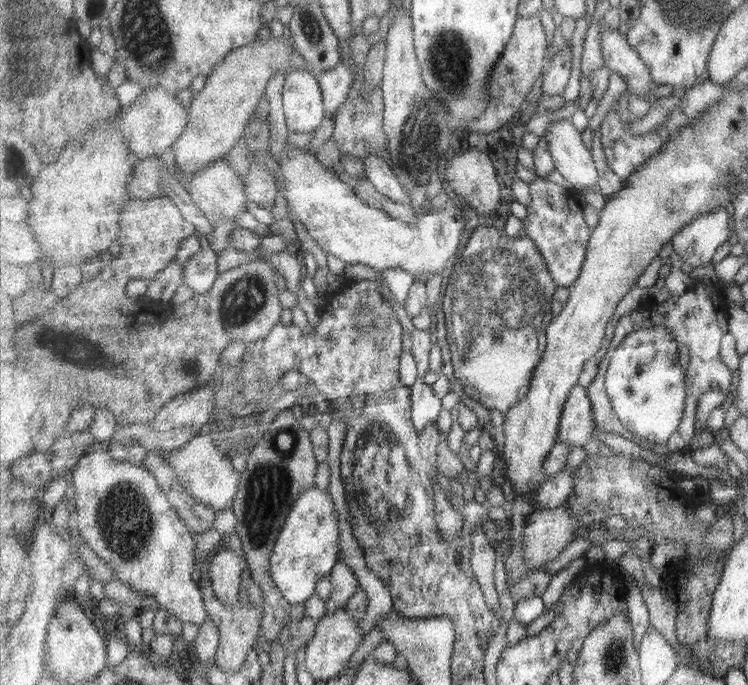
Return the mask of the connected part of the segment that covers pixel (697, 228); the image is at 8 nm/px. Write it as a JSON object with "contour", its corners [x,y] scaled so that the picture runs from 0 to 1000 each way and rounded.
{"contour":[[[961,302],[932,317],[910,331],[900,346],[900,364],[913,382],[929,390],[951,384],[959,362],[975,350],[975,318],[979,315],[975,302]]]}

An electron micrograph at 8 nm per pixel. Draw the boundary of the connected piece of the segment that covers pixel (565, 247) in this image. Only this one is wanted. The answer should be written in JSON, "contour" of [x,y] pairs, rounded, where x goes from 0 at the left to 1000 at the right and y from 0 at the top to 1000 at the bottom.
{"contour":[[[723,258],[710,266],[707,280],[710,295],[703,299],[705,315],[698,321],[698,336],[715,352],[746,418],[762,420],[777,400],[793,337],[782,324],[781,298],[774,296],[773,283]]]}

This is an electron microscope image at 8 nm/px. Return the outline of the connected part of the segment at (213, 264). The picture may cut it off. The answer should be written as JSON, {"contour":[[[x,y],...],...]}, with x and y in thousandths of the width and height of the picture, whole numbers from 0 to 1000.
{"contour":[[[271,362],[247,384],[245,412],[262,429],[278,428],[293,400],[293,374],[285,362]]]}

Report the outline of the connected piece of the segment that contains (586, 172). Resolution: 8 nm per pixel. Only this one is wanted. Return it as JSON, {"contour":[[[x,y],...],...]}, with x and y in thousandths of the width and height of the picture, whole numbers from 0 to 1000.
{"contour":[[[762,172],[734,180],[725,200],[731,200],[734,206],[734,220],[742,232],[743,248],[771,279],[785,274],[801,280],[801,248],[793,225]]]}

